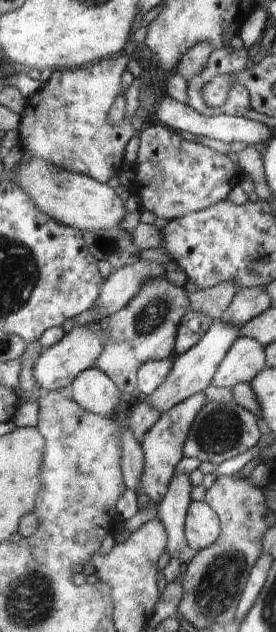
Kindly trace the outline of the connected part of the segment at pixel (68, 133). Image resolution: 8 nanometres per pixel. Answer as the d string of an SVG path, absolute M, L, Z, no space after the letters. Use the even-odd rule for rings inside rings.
M119 55L79 70L52 70L49 80L27 97L26 109L20 114L18 124L19 144L33 157L43 157L62 169L107 184L124 164L123 152L127 142L133 134L138 134L131 120L147 81L138 77L127 88L122 87L122 74L129 60L129 57ZM119 95L126 98L126 117L120 125L113 126L107 115Z

